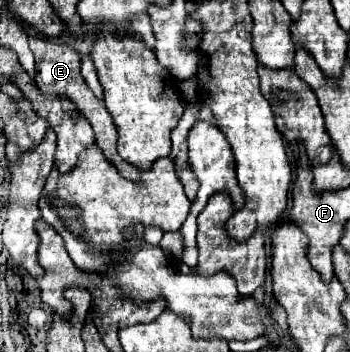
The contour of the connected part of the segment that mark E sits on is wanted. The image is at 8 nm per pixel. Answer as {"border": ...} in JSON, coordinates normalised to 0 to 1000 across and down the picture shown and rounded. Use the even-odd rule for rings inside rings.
{"border":[[[89,105],[83,122],[89,122],[89,145],[100,156],[100,236],[106,236],[106,247],[123,264],[140,264],[140,270],[197,276],[226,304],[226,315],[249,332],[249,344],[260,349],[260,361],[271,372],[271,401],[277,401],[283,423],[300,435],[306,457],[317,457],[357,509],[380,509],[380,514],[397,509],[397,480],[369,469],[363,457],[351,457],[334,435],[334,366],[323,355],[323,338],[317,338],[300,293],[277,287],[277,276],[266,270],[254,241],[231,219],[231,162],[226,162],[226,151],[197,128],[151,122],[151,116],[111,111],[111,105]]]}

